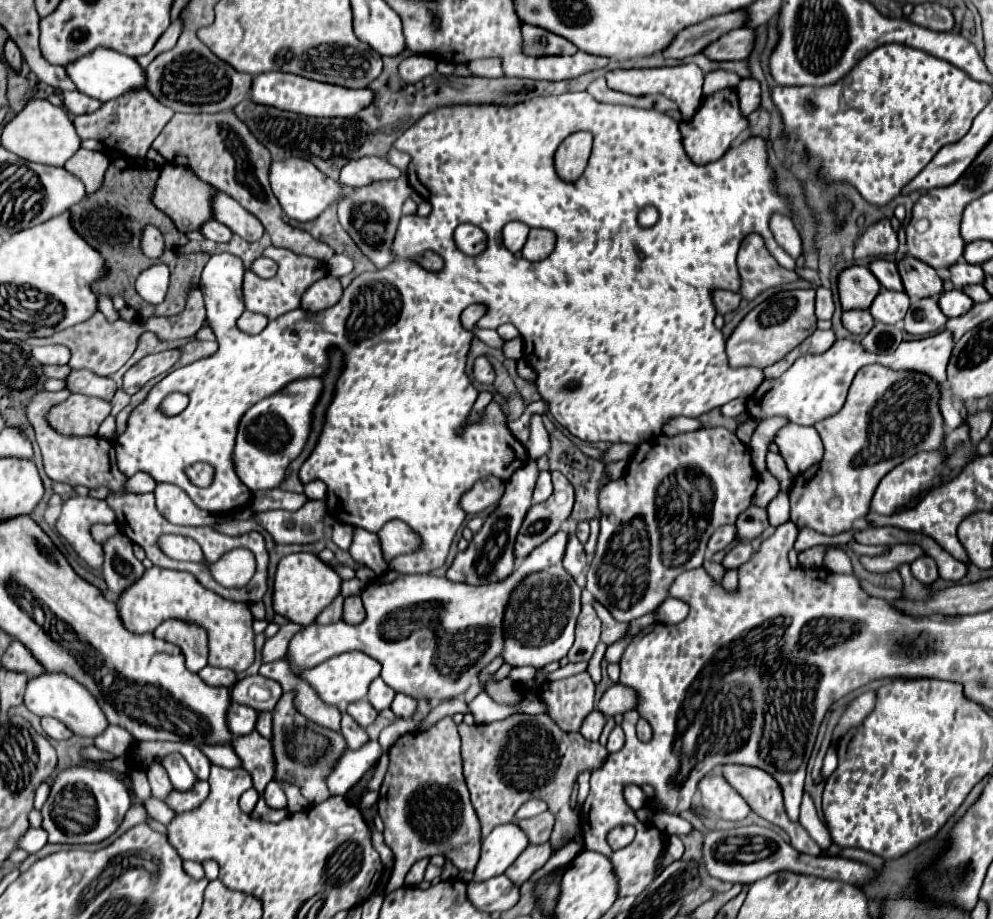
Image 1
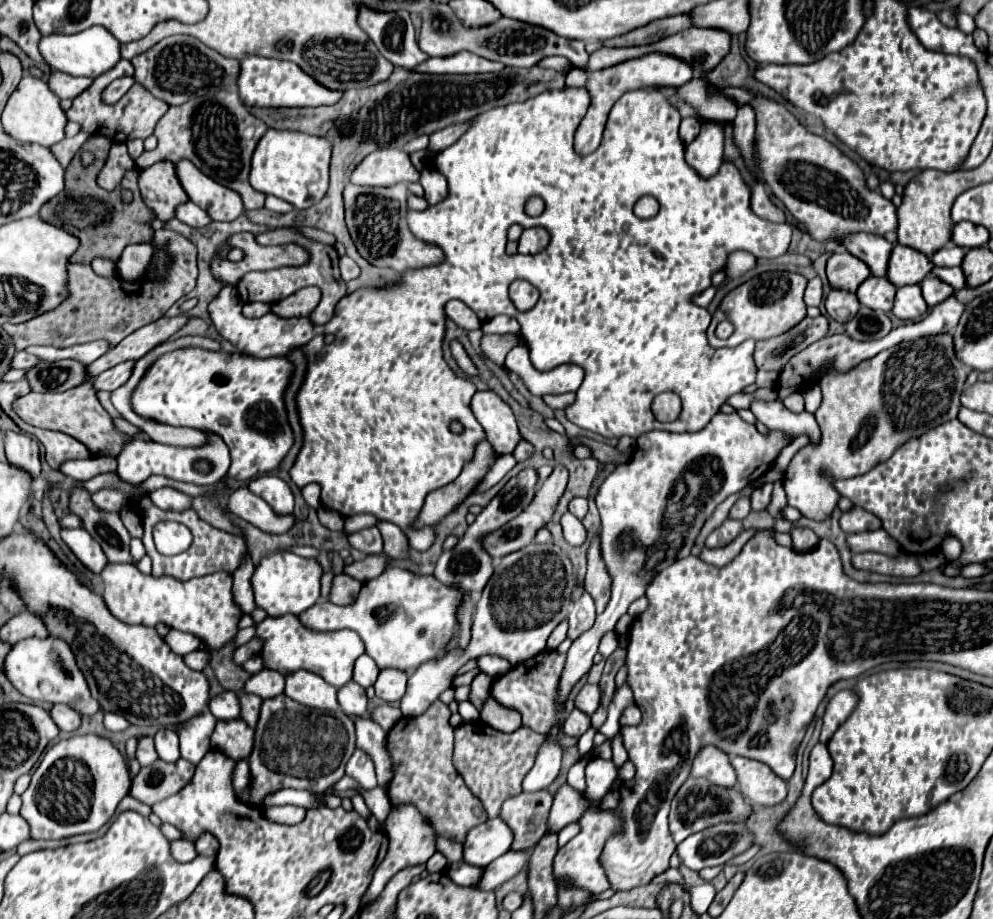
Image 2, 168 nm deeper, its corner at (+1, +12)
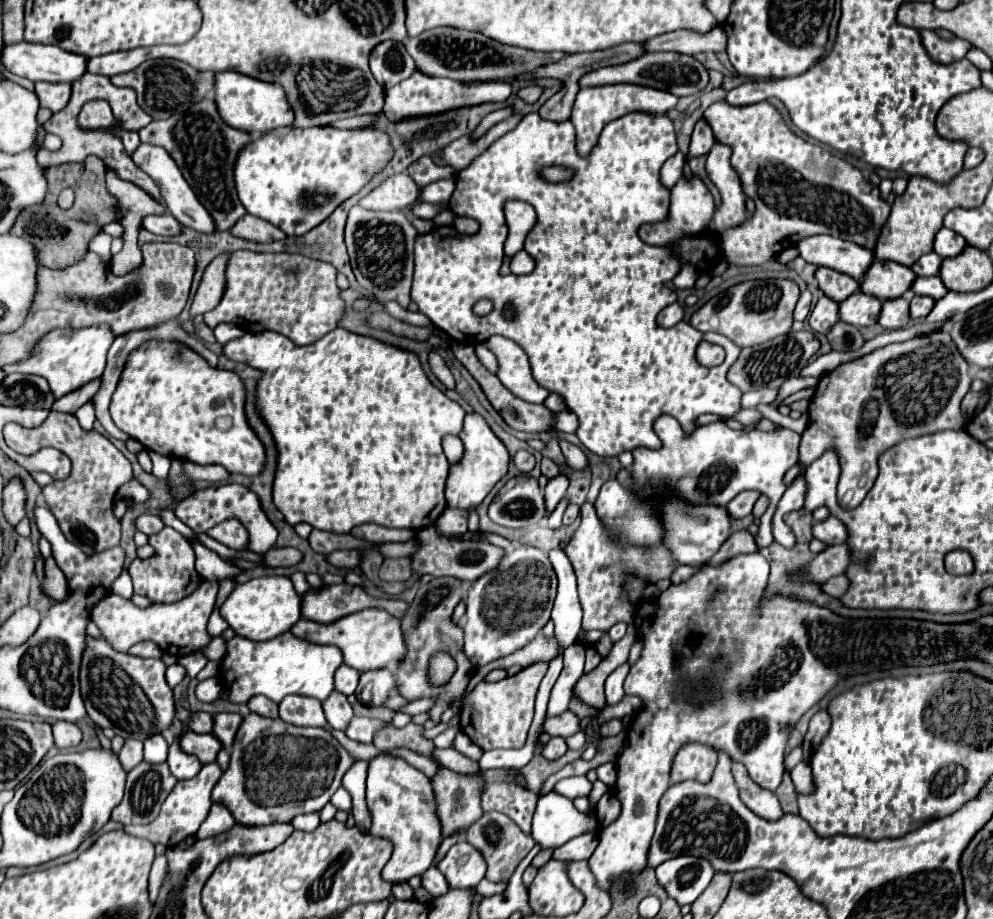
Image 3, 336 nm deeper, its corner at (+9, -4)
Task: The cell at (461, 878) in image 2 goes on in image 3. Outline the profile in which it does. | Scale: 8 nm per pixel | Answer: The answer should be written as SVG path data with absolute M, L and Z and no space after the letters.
M428 868L424 874L422 874L422 886L434 896L434 898L438 898L438 896L444 896L448 890L450 890L450 886L446 884L446 878L442 876L442 872L438 872L438 868Z

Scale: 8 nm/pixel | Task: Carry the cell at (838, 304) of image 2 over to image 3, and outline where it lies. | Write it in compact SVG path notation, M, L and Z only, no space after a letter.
M822 296L822 298L816 302L816 306L814 306L814 310L812 310L808 322L810 322L810 328L812 328L814 332L828 334L838 320L840 320L840 318L838 318L838 304L836 304L834 300Z

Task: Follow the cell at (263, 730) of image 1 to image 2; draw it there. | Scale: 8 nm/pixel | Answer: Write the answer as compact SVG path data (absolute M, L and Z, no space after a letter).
M240 692L238 700L240 700L240 720L244 720L250 728L254 728L254 724L258 722L258 712L260 712L262 698L258 698L254 694L248 694L248 692Z

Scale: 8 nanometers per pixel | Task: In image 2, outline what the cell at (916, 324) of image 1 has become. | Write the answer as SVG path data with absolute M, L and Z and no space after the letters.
M902 286L896 290L892 314L902 320L916 320L926 312L926 302L922 300L922 292L918 286Z

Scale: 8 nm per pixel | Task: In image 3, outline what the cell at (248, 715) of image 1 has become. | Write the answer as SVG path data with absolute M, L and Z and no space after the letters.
M194 712L192 720L190 720L190 728L192 728L192 732L202 732L202 734L212 732L212 728L214 728L212 714L208 714L208 712Z

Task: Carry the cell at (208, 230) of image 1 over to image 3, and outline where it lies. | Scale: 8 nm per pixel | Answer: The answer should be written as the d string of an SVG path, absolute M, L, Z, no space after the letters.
M162 214L162 216L146 216L144 218L144 228L148 232L154 232L158 236L178 236L182 234L182 226L180 222L172 216L172 214Z

